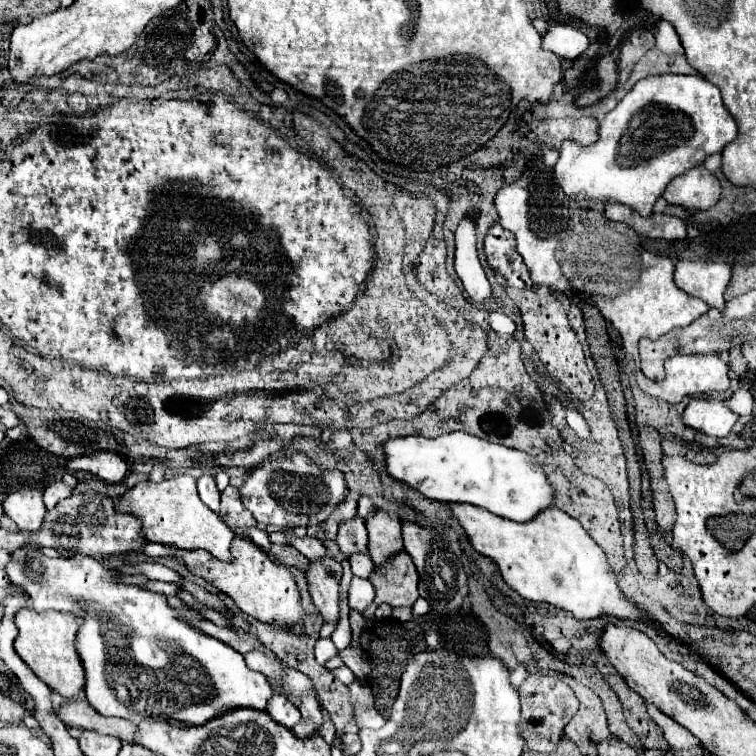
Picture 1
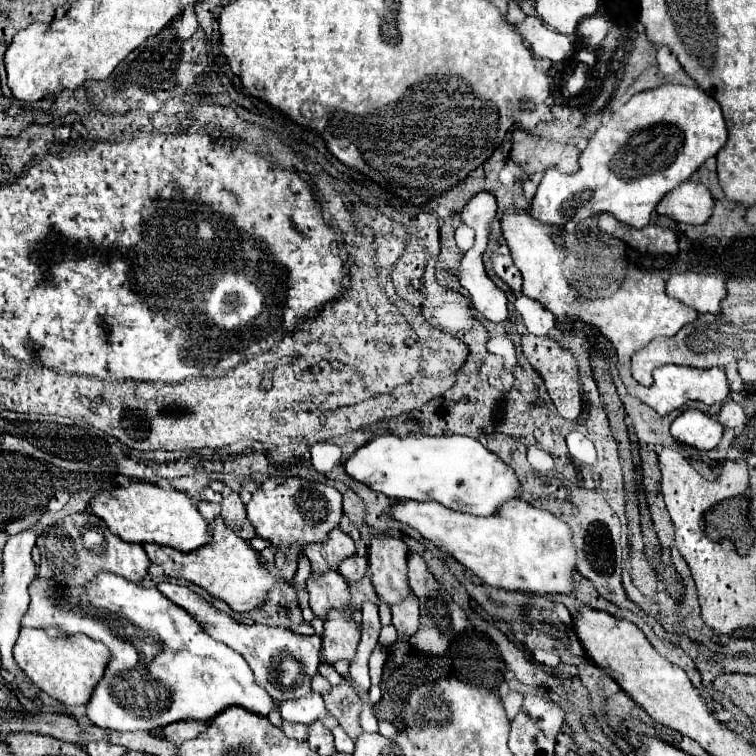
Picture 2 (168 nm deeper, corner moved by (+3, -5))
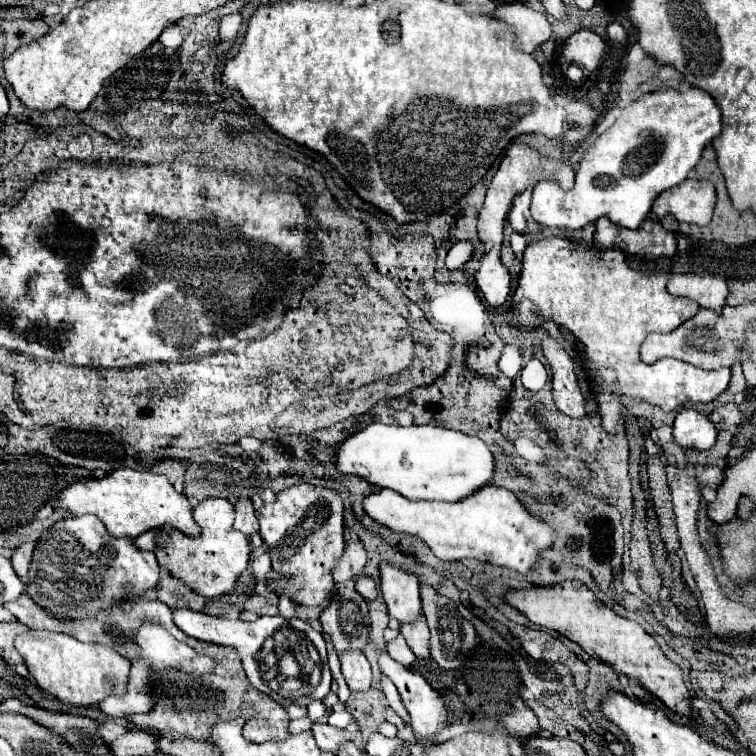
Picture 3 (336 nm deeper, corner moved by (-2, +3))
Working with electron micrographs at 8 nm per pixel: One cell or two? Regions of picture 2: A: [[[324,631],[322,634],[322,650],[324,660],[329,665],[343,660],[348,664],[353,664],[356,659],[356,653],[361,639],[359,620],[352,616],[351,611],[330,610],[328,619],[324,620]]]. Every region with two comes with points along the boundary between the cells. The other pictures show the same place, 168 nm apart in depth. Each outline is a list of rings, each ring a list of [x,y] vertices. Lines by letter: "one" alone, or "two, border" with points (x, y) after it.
A: one

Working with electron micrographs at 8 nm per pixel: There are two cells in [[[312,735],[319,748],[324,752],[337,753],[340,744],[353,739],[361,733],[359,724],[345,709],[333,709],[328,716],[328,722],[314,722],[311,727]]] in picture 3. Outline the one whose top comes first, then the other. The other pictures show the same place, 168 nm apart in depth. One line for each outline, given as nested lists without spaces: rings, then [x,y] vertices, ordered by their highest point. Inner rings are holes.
[[[338,707],[333,709],[332,714],[328,716],[327,724],[339,730],[346,730],[354,723],[354,717],[345,709]]]
[[[314,722],[311,727],[312,735],[319,748],[324,752],[337,753],[340,744],[353,739],[361,733],[359,724],[354,722],[346,730],[339,730],[320,722]]]

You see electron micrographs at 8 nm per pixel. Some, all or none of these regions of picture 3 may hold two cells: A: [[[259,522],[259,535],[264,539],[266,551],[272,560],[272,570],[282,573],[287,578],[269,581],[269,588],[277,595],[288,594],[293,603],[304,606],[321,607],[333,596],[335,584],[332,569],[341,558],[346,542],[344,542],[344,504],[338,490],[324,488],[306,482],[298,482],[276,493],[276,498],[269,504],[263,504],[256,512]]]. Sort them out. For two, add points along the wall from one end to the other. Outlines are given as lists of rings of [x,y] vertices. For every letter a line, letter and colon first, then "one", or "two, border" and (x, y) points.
A: one

